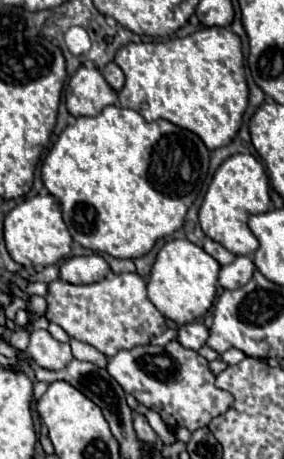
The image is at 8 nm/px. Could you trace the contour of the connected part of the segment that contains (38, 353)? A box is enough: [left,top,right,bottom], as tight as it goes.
[26,330,74,370]

